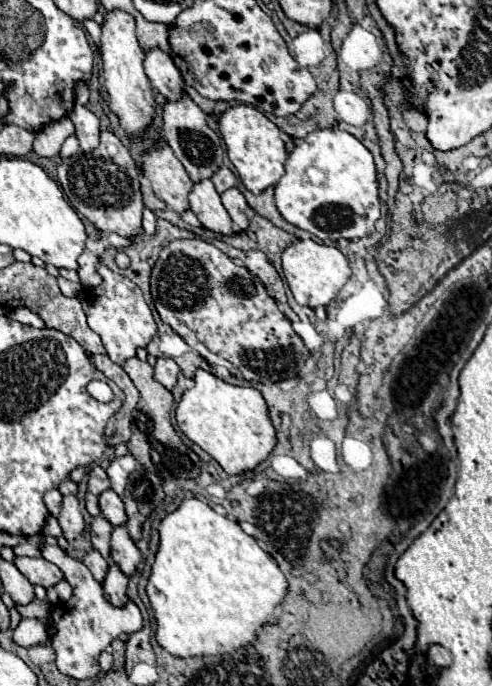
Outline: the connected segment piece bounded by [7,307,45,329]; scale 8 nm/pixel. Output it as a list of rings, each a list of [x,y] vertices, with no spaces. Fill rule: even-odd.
[[[17,307],[17,309],[7,309],[7,315],[11,317],[11,319],[15,319],[15,321],[19,321],[19,323],[23,323],[23,325],[31,325],[31,327],[45,327],[45,323],[43,323],[43,319],[37,315],[37,313],[33,313],[31,309],[27,309],[27,307]]]

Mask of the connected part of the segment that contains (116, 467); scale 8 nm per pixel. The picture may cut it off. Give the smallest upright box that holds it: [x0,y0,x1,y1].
[107,455,137,495]

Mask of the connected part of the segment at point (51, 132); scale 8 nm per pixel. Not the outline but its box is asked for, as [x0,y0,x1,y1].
[33,117,75,157]

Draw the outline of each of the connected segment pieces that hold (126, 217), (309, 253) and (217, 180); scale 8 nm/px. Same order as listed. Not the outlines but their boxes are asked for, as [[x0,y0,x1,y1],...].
[[57,133,143,239],[283,239,351,307],[211,167,237,193]]

